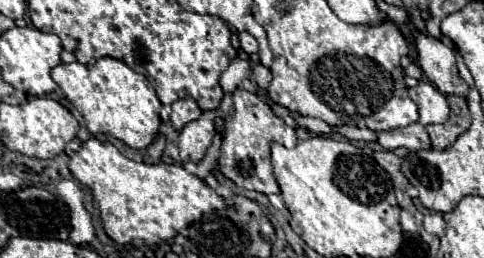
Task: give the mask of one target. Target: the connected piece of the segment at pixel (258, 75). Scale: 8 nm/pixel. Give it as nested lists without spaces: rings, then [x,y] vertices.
[[[260,63],[260,65],[256,65],[256,67],[252,69],[252,73],[254,73],[256,83],[258,83],[262,89],[266,89],[266,85],[268,85],[268,83],[270,83],[270,79],[272,79],[270,69],[266,69],[266,67]]]

